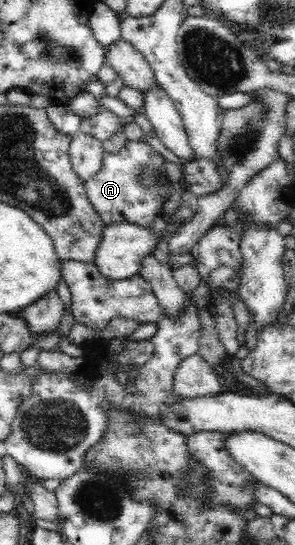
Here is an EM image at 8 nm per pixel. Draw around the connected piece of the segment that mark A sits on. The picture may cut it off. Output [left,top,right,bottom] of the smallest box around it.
[84,141,164,228]

